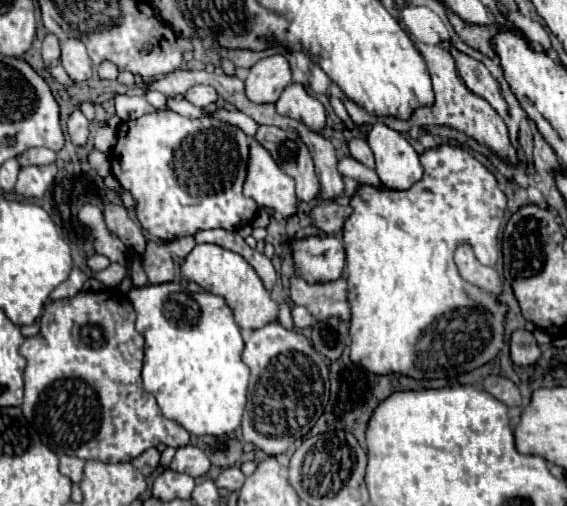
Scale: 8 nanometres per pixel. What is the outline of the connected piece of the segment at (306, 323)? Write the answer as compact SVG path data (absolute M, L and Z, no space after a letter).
M292 307L292 319L298 329L310 327L312 325L312 315L304 307Z

